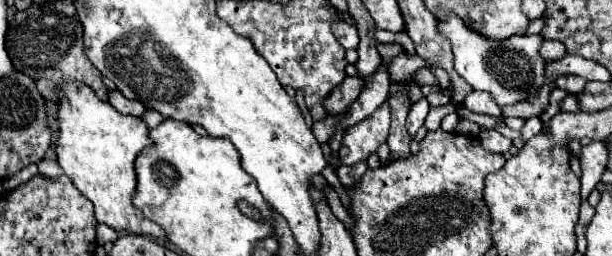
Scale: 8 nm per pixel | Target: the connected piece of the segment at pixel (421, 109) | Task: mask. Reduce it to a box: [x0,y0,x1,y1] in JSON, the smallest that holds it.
[407,99,429,137]

